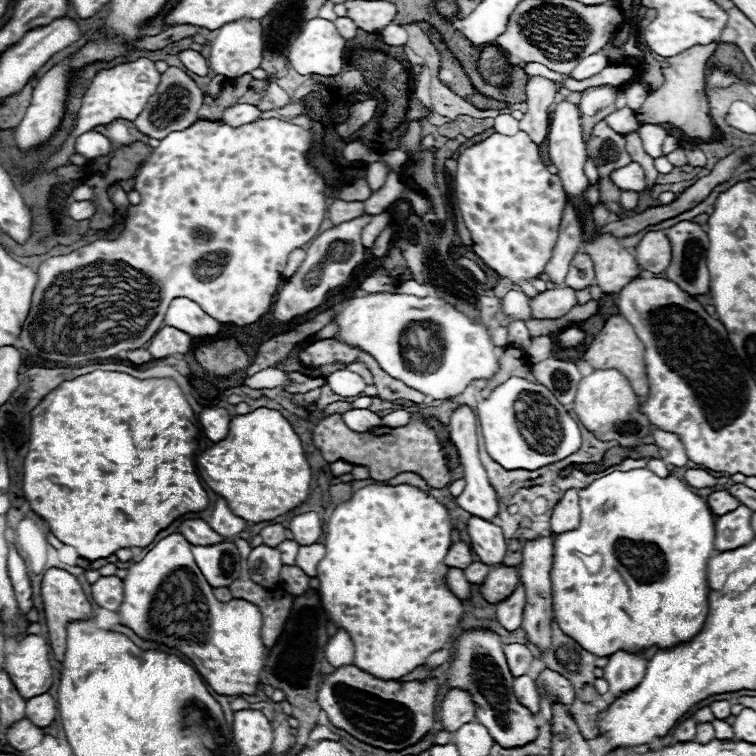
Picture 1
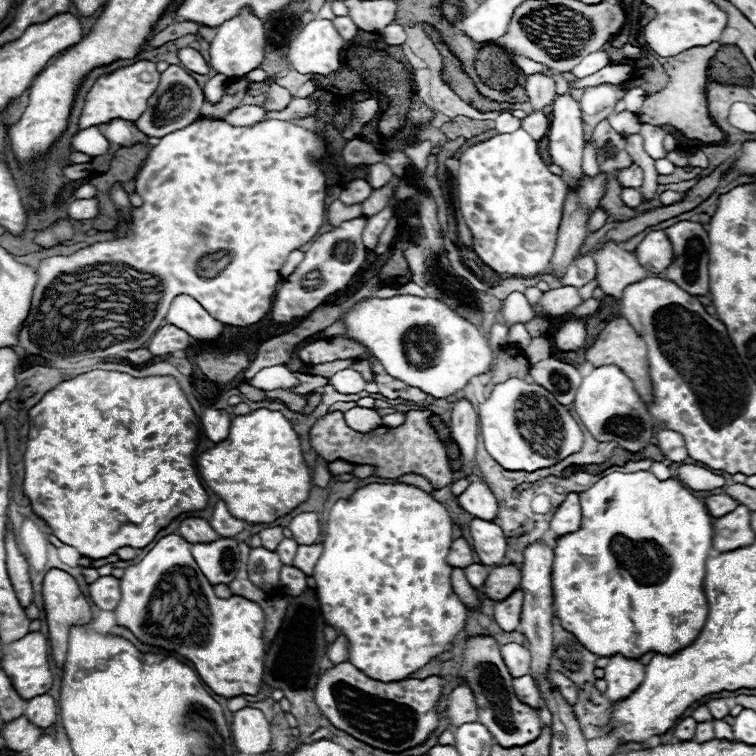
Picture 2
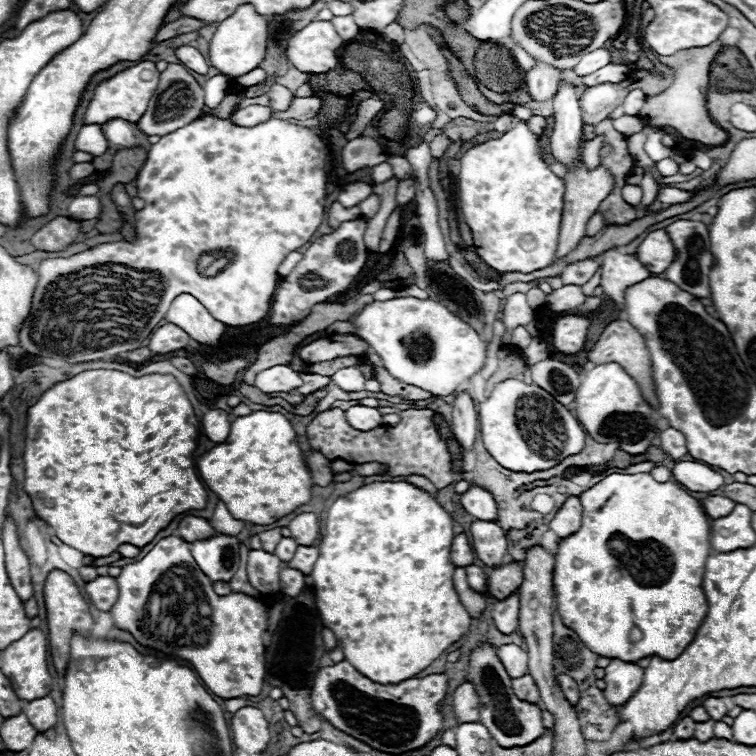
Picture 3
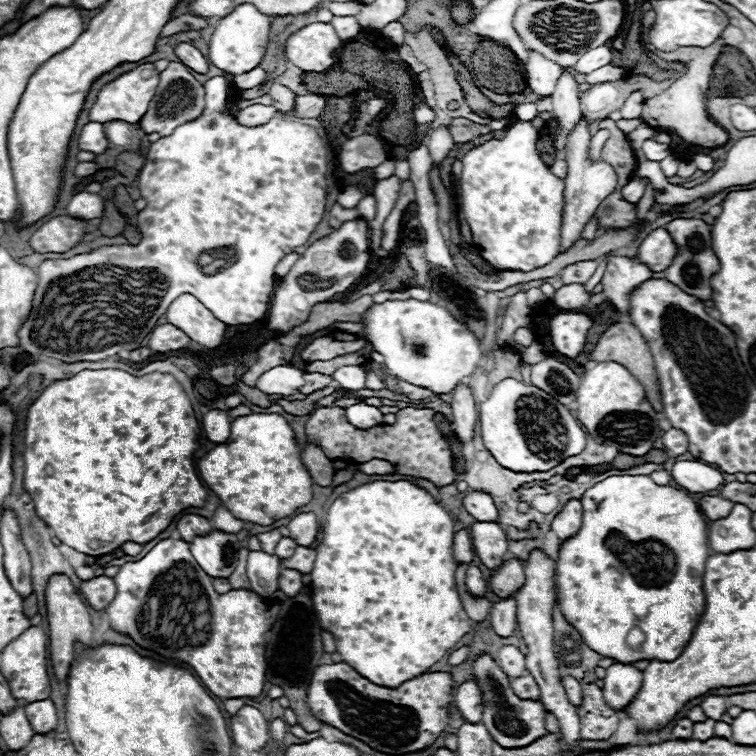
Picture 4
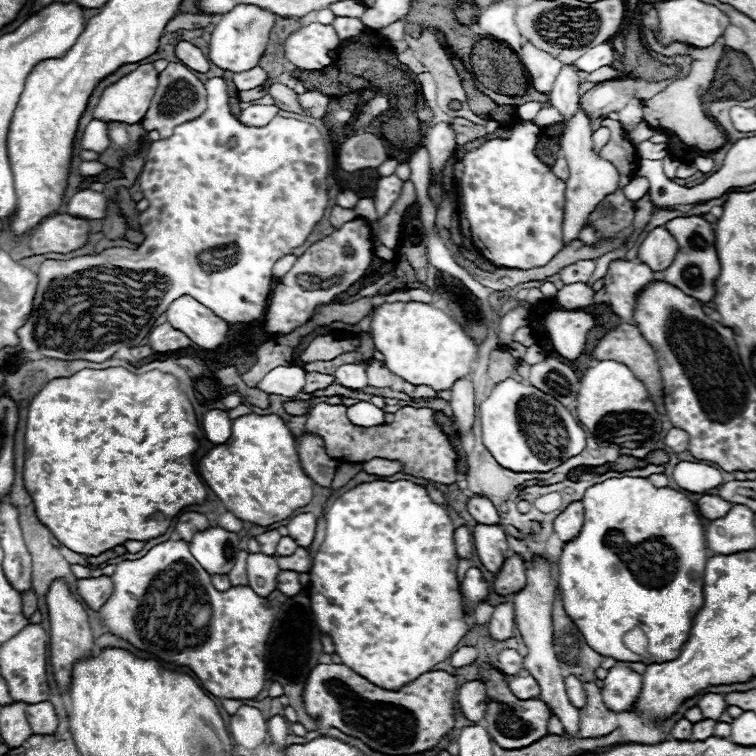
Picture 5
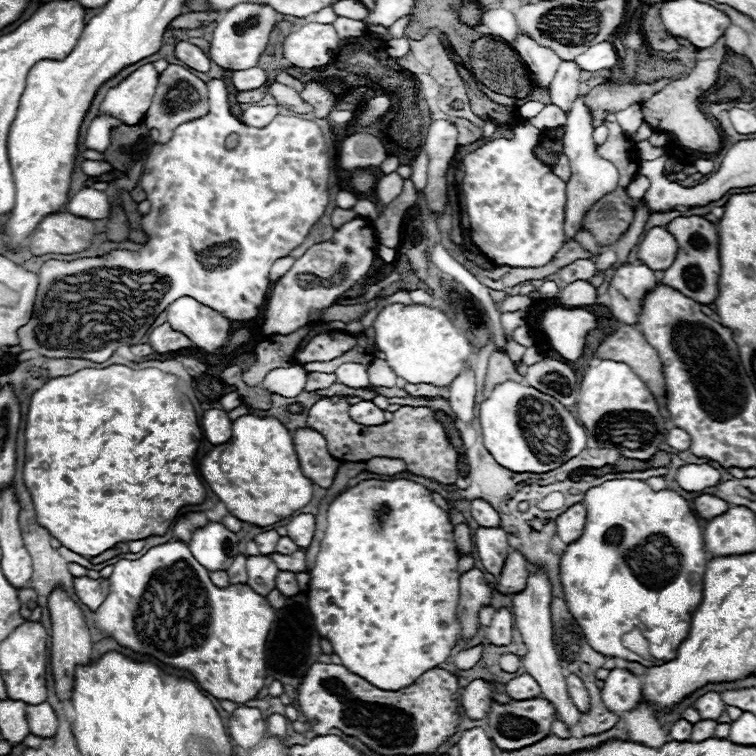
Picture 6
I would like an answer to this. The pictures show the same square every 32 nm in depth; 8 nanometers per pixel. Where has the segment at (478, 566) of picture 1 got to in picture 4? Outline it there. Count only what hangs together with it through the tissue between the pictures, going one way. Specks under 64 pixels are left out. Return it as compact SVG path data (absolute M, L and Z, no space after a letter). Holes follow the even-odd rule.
M470 566L468 572L466 572L466 590L472 594L472 596L486 596L488 592L488 582L484 580L480 568L476 566Z

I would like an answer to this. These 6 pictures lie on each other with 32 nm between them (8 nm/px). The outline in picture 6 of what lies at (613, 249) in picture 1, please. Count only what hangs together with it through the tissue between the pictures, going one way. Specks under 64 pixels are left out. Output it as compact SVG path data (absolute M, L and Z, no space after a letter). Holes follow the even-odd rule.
M624 264L616 270L612 284L608 288L610 294L610 312L622 324L638 328L638 316L642 312L644 296L656 288L658 280L654 272L640 264Z

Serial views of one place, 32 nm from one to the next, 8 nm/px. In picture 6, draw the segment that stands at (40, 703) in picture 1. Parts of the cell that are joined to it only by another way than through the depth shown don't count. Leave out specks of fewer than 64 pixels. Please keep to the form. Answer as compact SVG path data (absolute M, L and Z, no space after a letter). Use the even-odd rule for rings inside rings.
M48 702L36 704L36 706L26 706L26 720L30 734L40 736L40 738L52 738L58 730L58 718Z

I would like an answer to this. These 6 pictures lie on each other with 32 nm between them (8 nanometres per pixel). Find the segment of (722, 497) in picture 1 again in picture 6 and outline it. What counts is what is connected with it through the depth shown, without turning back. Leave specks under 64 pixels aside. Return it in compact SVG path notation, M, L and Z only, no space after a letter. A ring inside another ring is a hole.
M702 494L692 502L692 510L696 512L696 516L704 518L704 520L712 520L712 518L716 518L716 514L724 514L724 510L728 510L728 506L730 504L726 504L724 500L716 498L716 496L710 496L710 494Z

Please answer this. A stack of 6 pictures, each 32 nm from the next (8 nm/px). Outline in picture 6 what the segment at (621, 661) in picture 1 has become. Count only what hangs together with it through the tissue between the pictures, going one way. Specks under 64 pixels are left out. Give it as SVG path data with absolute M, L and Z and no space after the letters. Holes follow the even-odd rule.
M618 668L610 670L602 688L602 700L608 710L612 710L618 716L632 712L640 706L640 696L642 696L640 676L634 676L628 670Z

